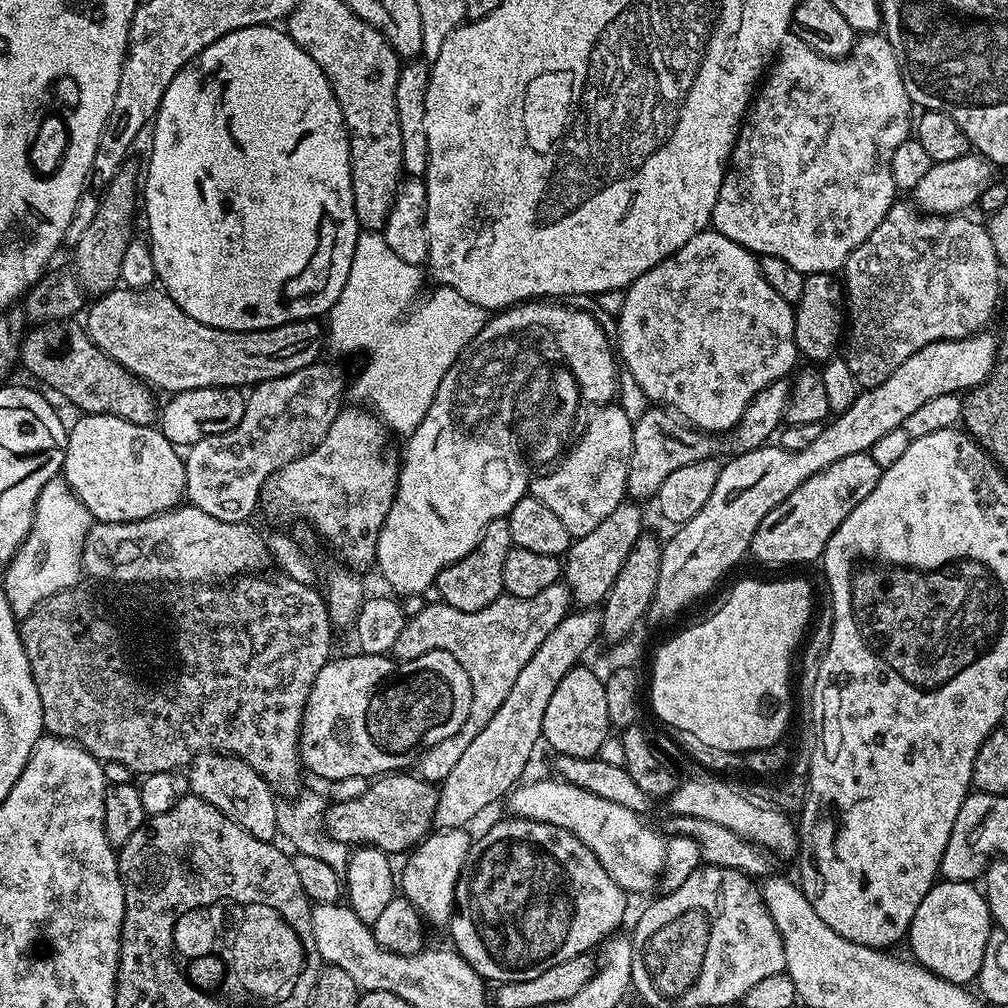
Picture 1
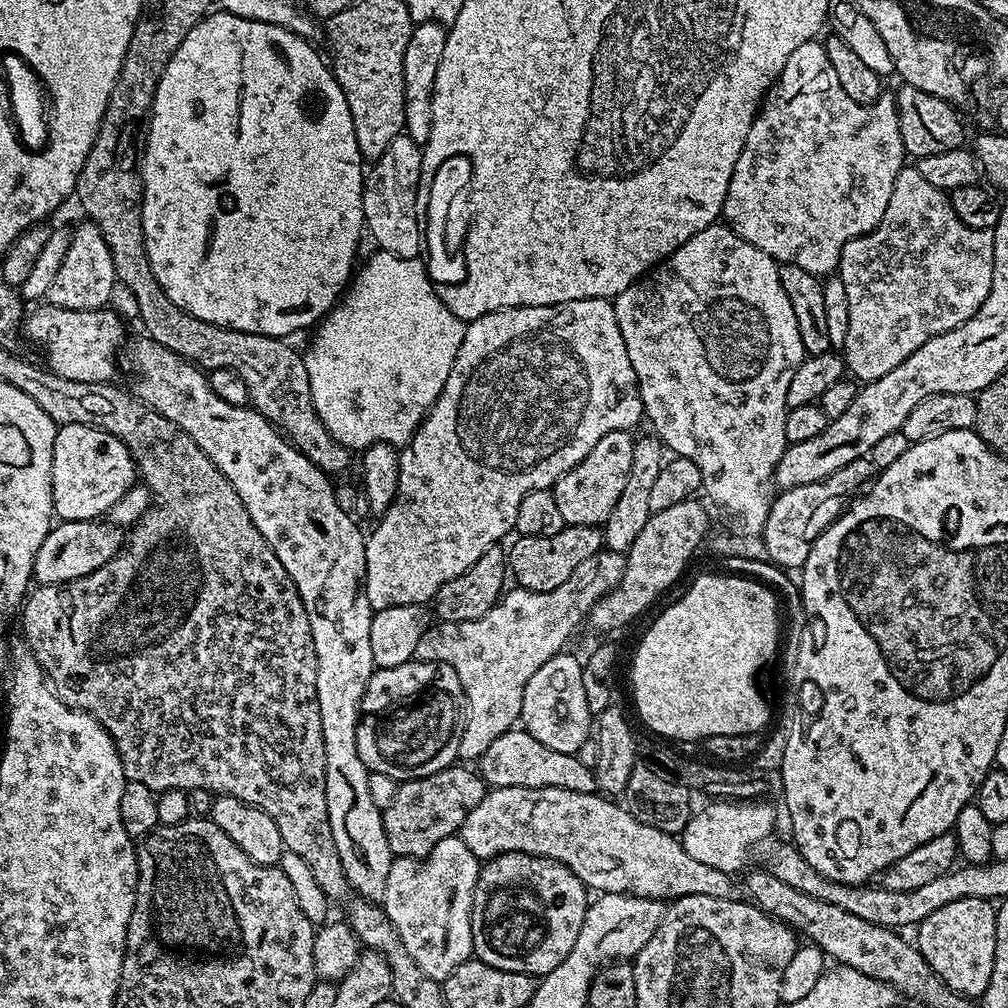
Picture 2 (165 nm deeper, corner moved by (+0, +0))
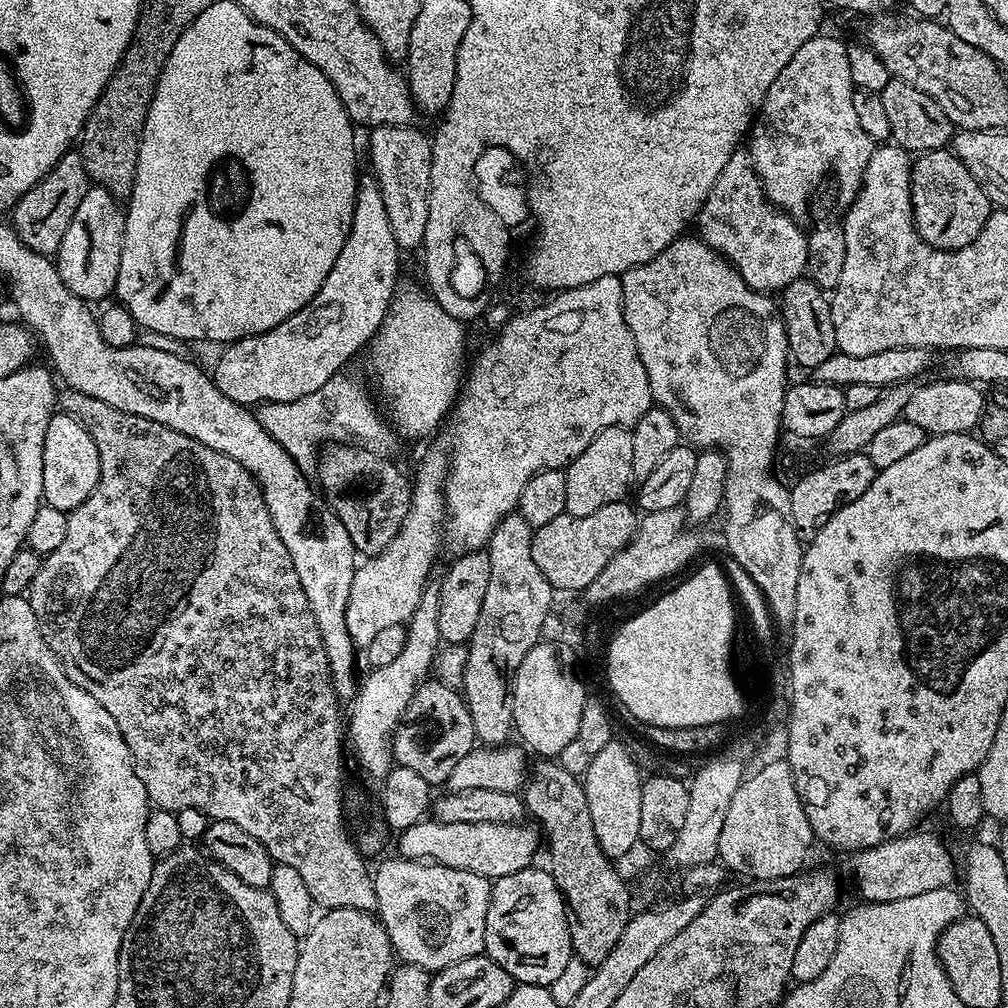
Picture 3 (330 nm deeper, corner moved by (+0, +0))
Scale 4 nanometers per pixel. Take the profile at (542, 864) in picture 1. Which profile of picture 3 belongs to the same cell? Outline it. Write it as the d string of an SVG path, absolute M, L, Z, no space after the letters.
M533 866L499 876L494 881L486 911L484 952L504 965L516 984L552 986L555 980L563 978L568 963L573 963L574 953L568 929L568 909L564 906L564 895L558 890L551 871L544 869L543 872L539 866Z

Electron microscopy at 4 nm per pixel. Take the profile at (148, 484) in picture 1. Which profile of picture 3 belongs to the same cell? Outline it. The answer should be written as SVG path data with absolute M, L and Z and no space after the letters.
M67 414L53 415L46 426L46 438L42 446L43 503L67 514L76 508L96 489L100 477L100 452L94 446L94 438L77 420Z

